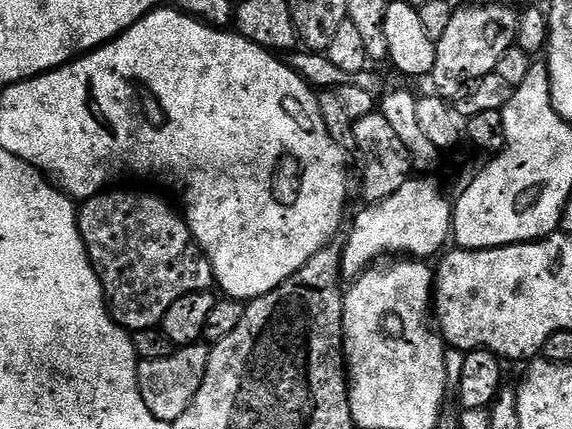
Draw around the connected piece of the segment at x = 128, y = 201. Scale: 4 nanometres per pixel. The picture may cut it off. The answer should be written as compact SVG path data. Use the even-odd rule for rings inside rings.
M102 191L96 197L90 197L84 202L79 209L79 220L81 222L81 237L85 241L85 250L93 264L95 275L101 281L101 286L105 292L105 303L109 307L109 313L113 320L126 331L138 333L144 329L158 328L163 319L163 315L167 315L171 303L175 303L175 299L183 299L183 295L191 295L192 293L204 293L212 290L215 285L213 268L211 263L205 258L205 252L197 245L197 240L193 238L193 232L189 229L189 222L185 220L180 212L173 213L173 209L161 197L156 197L153 193L109 193L113 191Z

